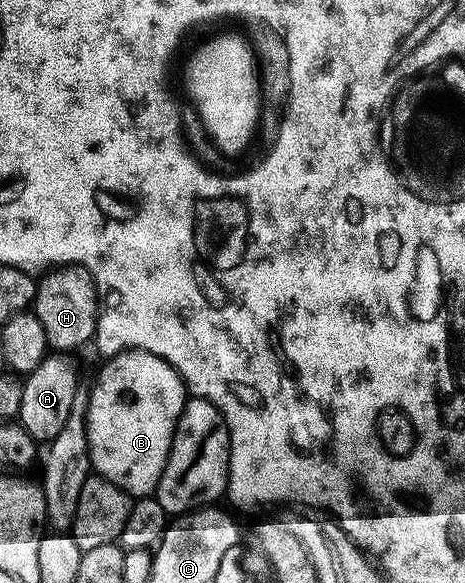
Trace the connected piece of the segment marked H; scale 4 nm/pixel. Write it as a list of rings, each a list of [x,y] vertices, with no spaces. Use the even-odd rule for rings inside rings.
[[[62,264],[46,271],[37,280],[37,293],[31,310],[43,325],[43,334],[50,349],[69,350],[65,348],[81,348],[88,340],[90,343],[97,330],[99,315],[97,287],[91,274],[78,264]]]

